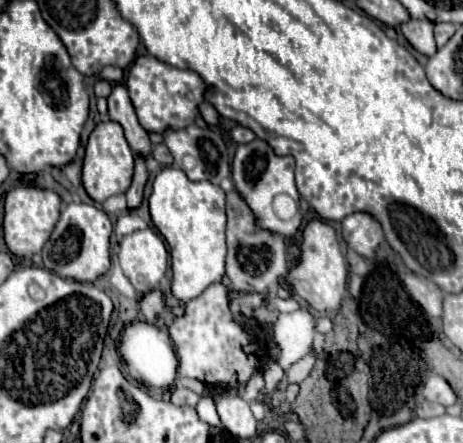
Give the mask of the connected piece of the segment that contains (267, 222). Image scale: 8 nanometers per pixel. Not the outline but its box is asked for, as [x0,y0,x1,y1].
[231,139,301,237]

